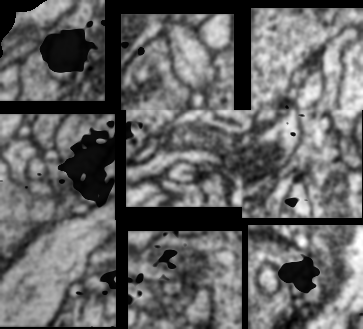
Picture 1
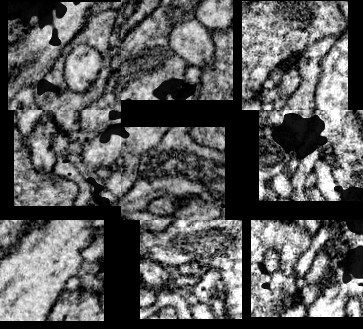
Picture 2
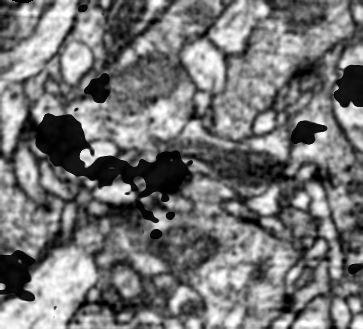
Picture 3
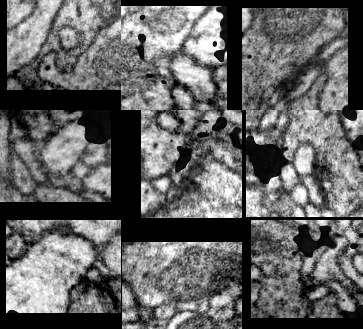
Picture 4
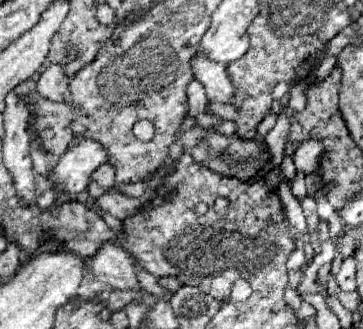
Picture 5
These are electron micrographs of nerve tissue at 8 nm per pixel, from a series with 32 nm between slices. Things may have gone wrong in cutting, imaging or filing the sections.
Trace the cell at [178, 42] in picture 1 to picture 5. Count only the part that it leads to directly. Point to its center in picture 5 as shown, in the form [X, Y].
[213, 76]

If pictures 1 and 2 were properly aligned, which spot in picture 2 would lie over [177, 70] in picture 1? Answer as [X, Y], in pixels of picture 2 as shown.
[175, 44]

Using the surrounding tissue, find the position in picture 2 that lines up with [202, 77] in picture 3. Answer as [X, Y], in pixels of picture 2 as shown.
[191, 56]

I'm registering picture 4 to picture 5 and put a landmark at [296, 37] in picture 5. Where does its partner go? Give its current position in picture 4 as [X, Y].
[289, 43]

